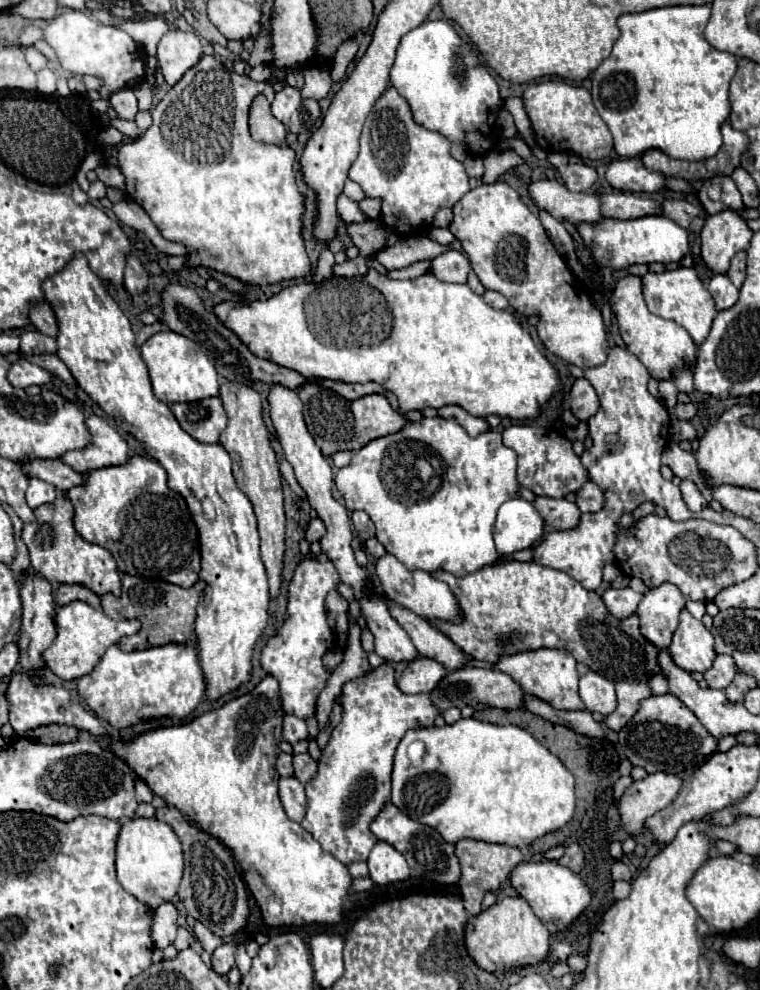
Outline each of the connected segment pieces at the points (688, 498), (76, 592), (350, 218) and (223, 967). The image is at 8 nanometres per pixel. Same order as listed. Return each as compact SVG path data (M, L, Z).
M683 480L681 492L683 492L683 498L687 502L687 508L691 508L693 512L701 512L701 508L707 506L707 500L703 498L703 494L699 492L699 488L693 480Z
M59 584L59 588L55 590L55 602L63 606L73 600L83 600L83 602L91 604L93 608L101 608L99 596L95 592L91 592L89 588L81 586L81 584Z
M339 194L339 198L337 198L337 214L345 222L365 222L365 220L369 220L367 214L359 208L359 204L345 194Z
M225 944L225 946L219 946L213 956L211 956L211 964L213 964L213 970L217 974L227 974L231 970L231 966L235 964L235 958L233 958L233 952L235 948L231 944Z

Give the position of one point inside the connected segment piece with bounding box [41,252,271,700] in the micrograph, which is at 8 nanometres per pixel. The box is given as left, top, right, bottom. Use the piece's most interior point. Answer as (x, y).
(95, 340)

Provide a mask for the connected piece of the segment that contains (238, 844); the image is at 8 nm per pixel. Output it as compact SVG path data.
M265 676L251 692L225 702L217 710L205 712L187 724L161 726L131 740L99 736L99 744L103 750L109 750L125 760L127 766L149 786L149 790L165 800L165 804L187 814L195 824L229 848L235 862L243 868L245 884L259 902L265 924L337 924L341 920L343 900L353 878L347 866L333 854L325 852L301 824L289 820L281 806L277 794L279 774L275 770L281 720L283 708L279 698L279 682L273 676Z

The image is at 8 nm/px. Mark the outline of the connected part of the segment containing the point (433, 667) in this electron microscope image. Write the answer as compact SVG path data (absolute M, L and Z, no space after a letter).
M419 658L407 664L403 674L397 680L397 686L405 694L421 694L421 692L431 692L435 684L447 674L447 670L431 660L431 658Z

